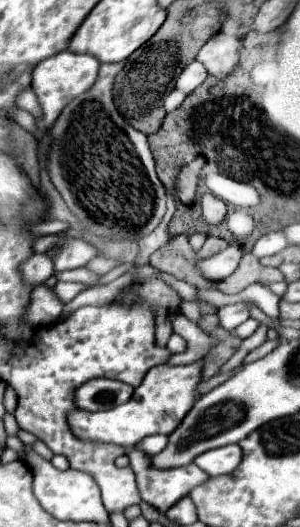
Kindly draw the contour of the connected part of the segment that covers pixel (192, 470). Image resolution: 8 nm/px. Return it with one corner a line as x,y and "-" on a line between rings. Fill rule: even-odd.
136,447
130,449
130,469
136,475
142,499
160,511
168,511
178,499
208,479
208,475
194,463
174,469
158,469
150,463
150,457

